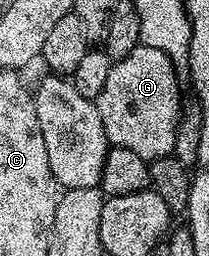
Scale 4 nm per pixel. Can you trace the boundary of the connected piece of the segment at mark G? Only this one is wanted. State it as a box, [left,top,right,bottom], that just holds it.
[97,46,183,161]

